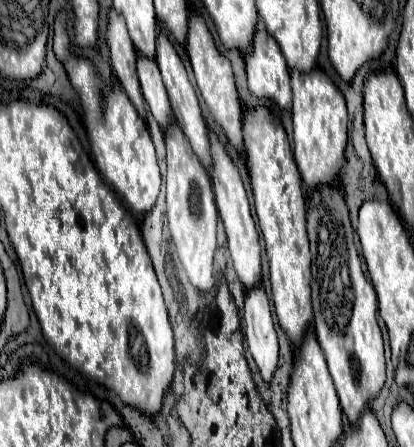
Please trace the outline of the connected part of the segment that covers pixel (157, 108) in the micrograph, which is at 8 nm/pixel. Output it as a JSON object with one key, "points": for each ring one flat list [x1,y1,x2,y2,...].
{"points":[[138,55,138,79,142,85,142,95,152,111,152,115,156,117,158,125,162,129,168,127,170,119,172,119,172,109,170,109,170,101,168,101,168,93,166,87,162,83,162,75,158,69,156,59,148,59]]}

